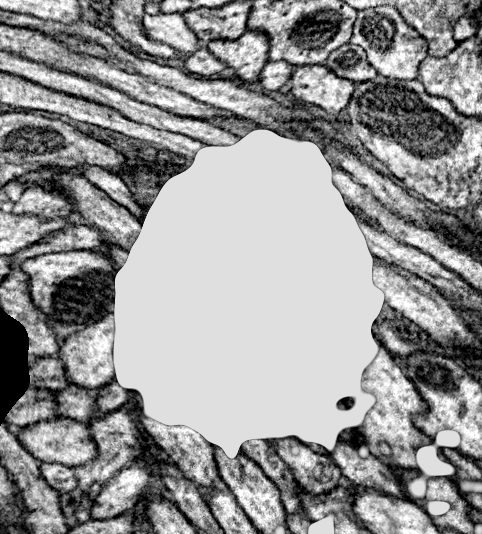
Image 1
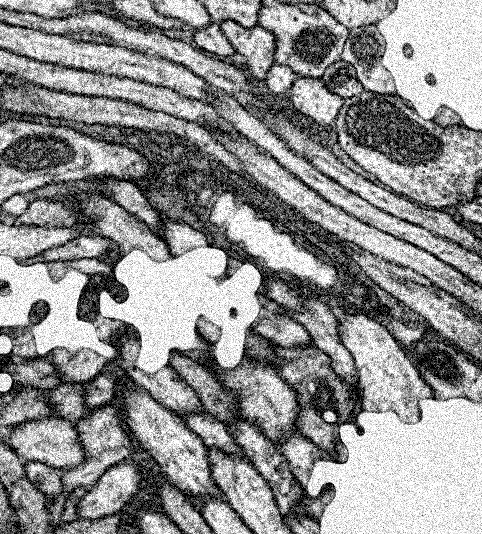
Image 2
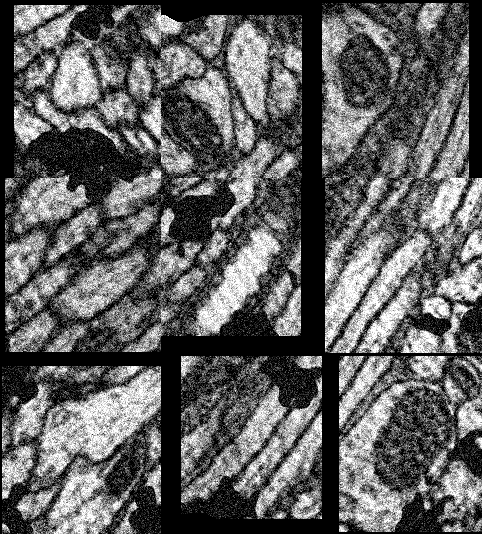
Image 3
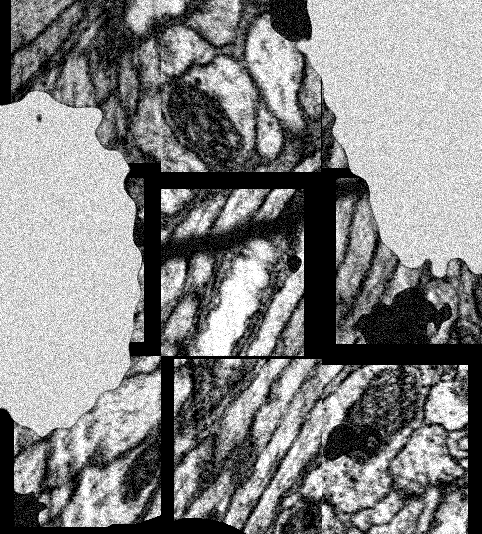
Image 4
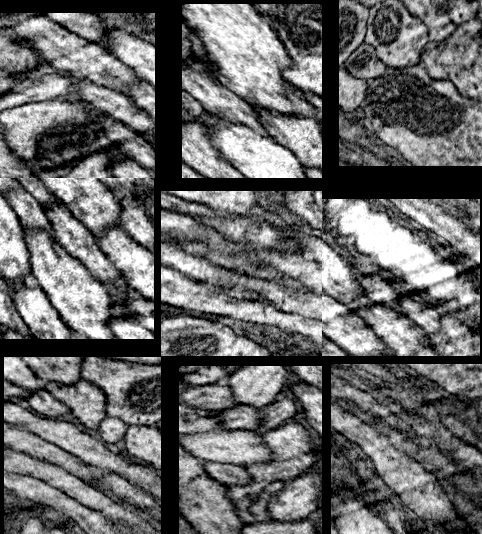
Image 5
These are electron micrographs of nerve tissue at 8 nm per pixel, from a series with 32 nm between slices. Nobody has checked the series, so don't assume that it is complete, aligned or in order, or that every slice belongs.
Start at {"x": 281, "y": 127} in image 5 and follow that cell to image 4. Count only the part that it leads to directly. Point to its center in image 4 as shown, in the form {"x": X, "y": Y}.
{"x": 22, "y": 483}

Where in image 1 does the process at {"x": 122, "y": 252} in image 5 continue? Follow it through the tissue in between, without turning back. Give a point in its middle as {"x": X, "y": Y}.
{"x": 317, "y": 475}

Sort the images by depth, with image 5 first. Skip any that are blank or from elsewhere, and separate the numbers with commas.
5, 1, 2, 3, 4

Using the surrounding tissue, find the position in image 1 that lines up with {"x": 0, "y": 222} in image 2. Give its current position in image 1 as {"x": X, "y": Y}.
{"x": 0, "y": 206}

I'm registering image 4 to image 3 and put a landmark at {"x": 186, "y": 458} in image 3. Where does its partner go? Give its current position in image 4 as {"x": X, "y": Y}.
{"x": 197, "y": 468}

